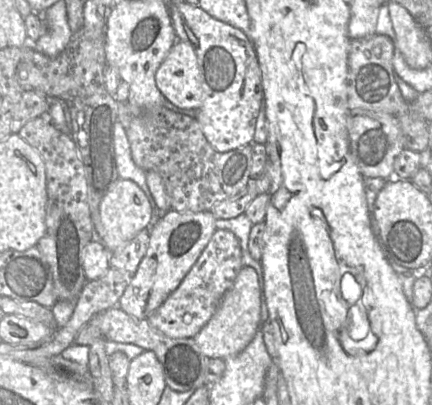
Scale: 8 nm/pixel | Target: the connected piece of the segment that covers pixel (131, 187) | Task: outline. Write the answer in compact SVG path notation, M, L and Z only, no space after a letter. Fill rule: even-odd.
M119 178L103 197L99 215L102 226L101 243L112 253L123 249L139 232L147 228L152 217L152 207L146 194L135 182Z

